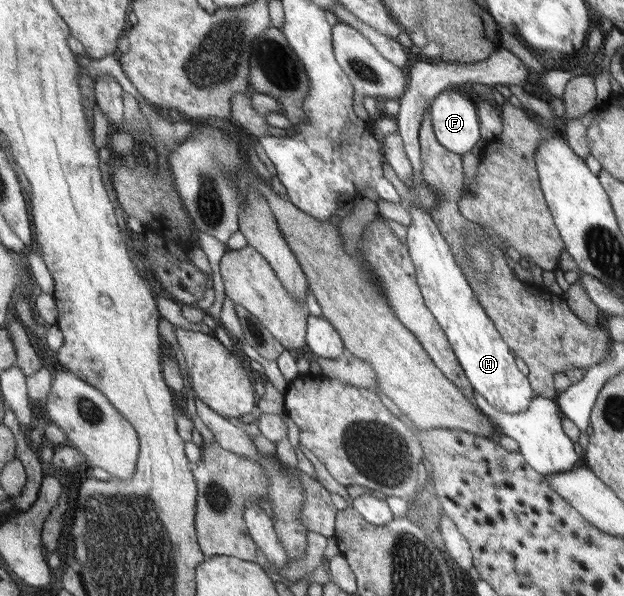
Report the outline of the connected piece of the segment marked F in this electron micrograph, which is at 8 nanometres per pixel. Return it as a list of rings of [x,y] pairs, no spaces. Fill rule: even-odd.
[[[451,90],[439,93],[431,102],[429,116],[438,143],[461,158],[479,140],[475,104],[458,93]]]

